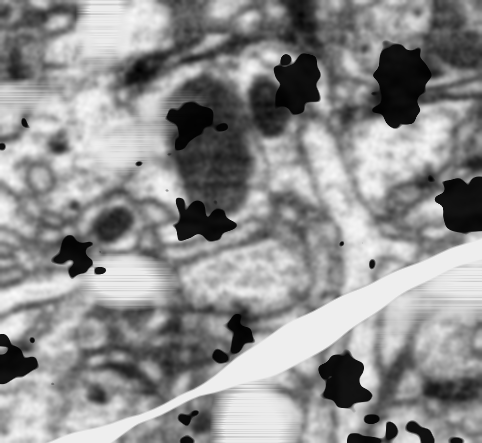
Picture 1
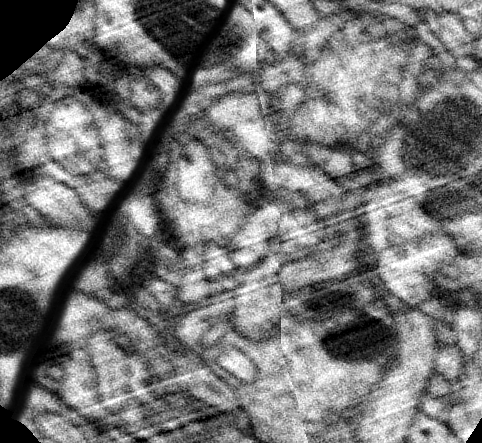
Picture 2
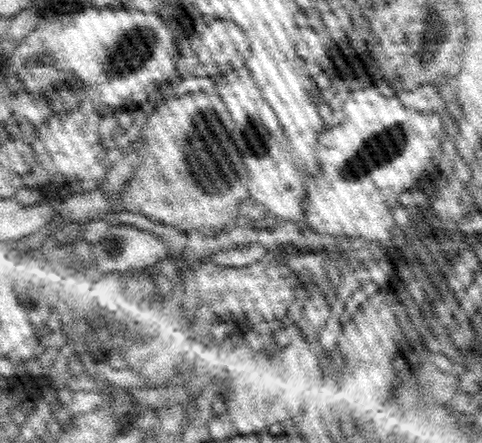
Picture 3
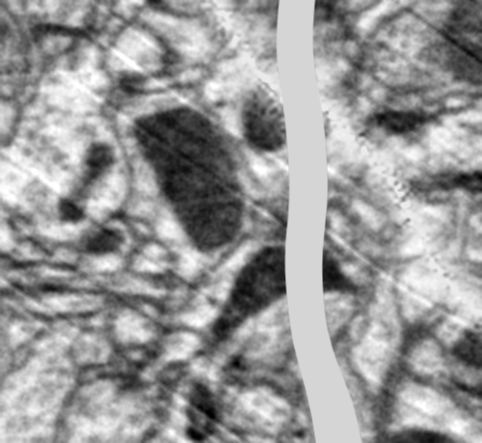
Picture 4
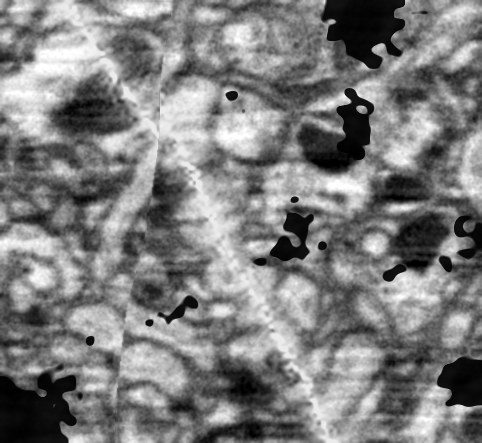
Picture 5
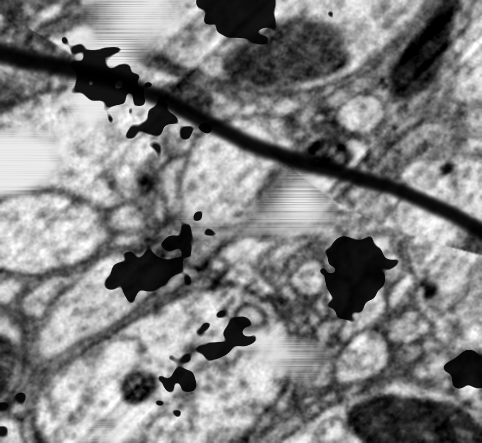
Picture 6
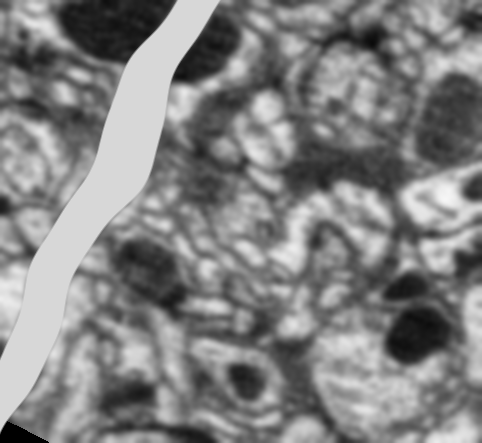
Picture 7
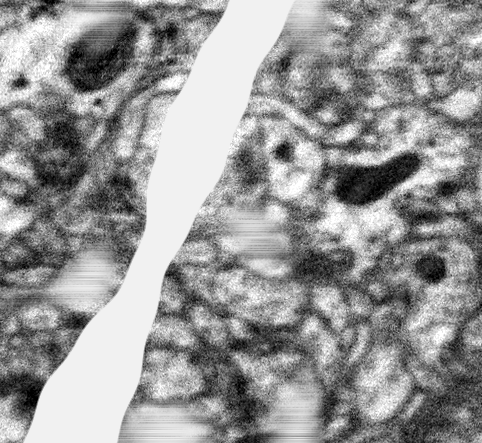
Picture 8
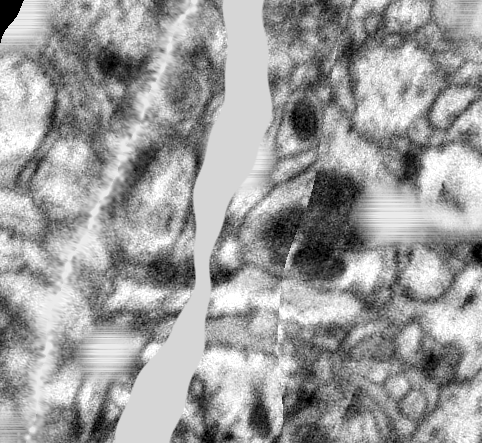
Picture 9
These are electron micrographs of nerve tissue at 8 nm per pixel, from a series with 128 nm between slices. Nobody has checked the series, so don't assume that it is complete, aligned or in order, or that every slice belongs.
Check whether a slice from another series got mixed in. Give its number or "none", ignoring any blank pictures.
6

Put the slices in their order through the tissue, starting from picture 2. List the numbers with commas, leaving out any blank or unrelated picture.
2, 7, 5, 8, 3, 9, 1, 4

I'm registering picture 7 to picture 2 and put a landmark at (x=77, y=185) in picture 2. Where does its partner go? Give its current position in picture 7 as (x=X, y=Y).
(x=36, y=202)

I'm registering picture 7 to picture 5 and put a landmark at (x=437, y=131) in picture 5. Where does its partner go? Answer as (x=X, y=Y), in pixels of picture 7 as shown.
(x=476, y=243)

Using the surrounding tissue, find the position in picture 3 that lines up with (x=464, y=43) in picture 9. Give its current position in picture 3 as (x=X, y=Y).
(x=0, y=113)

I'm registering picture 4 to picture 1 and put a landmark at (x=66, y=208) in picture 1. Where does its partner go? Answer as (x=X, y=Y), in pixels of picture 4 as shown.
(x=55, y=229)

